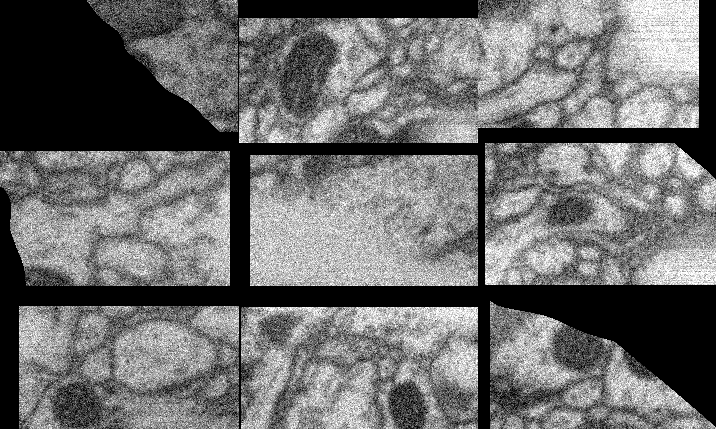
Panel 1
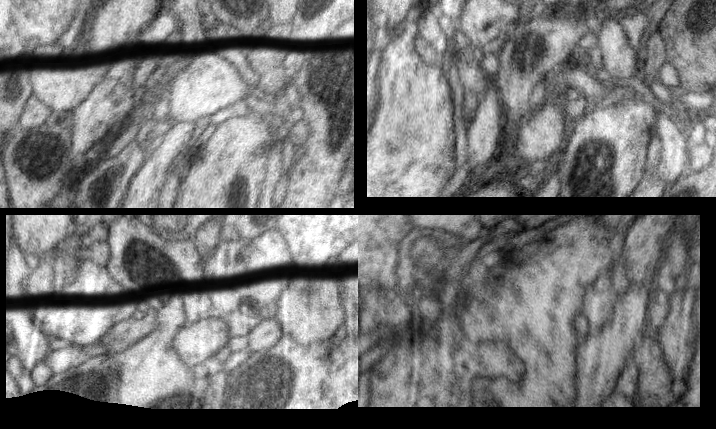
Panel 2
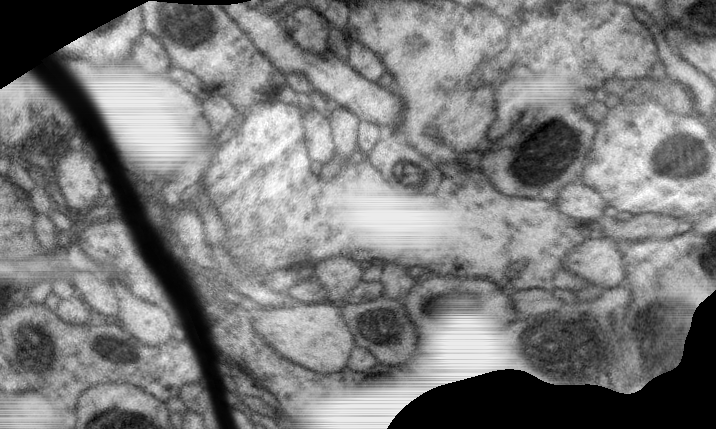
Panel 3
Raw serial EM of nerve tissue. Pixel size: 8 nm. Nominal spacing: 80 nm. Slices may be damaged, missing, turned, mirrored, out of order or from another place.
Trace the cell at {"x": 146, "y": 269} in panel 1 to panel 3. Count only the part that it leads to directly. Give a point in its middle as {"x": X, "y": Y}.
{"x": 598, "y": 259}

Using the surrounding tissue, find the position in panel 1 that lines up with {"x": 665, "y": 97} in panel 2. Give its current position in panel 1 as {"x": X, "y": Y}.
{"x": 410, "y": 58}

